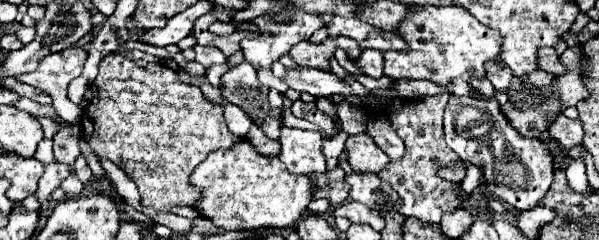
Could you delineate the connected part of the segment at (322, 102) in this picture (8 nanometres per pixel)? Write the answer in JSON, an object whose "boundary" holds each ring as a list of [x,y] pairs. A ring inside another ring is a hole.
{"boundary":[[[318,97],[318,99],[316,100],[316,106],[319,110],[323,110],[323,112],[326,112],[329,116],[331,116],[331,118],[334,119],[336,123],[337,133],[339,133],[342,130],[341,122],[338,119],[333,104],[326,97]]]}

